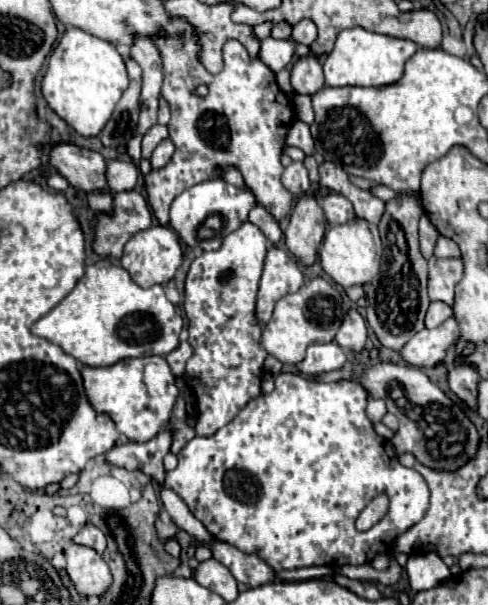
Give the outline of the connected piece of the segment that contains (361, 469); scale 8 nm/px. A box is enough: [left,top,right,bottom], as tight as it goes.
[165,374,429,570]

